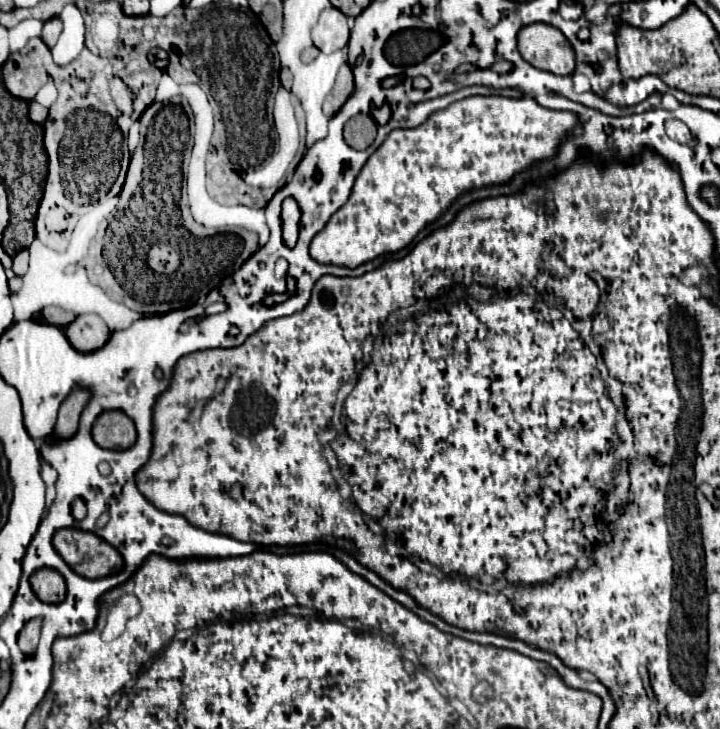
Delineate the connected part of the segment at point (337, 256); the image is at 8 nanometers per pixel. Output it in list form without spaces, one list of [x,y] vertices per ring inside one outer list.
[[[467,97],[433,113],[423,125],[415,129],[395,129],[387,135],[383,145],[369,157],[355,179],[349,201],[331,215],[329,223],[313,237],[311,257],[319,263],[341,267],[357,267],[383,253],[399,251],[413,241],[413,237],[441,211],[449,207],[463,191],[471,187],[485,187],[505,183],[521,169],[527,169],[539,159],[555,155],[565,135],[577,127],[577,115],[569,111],[553,111],[537,105],[535,99],[509,97]]]

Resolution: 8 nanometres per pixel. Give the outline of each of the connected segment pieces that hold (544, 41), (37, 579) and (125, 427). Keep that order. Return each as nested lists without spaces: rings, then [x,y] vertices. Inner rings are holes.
[[[531,23],[517,35],[521,57],[537,69],[555,75],[571,75],[575,69],[575,53],[567,37],[547,23]]]
[[[37,569],[31,575],[29,583],[37,599],[41,599],[43,603],[61,603],[65,599],[65,579],[55,569]]]
[[[105,411],[93,423],[93,441],[103,449],[127,449],[135,443],[133,421],[123,411]]]

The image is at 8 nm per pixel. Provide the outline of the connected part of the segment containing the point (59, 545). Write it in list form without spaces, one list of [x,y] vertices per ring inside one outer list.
[[[77,527],[57,529],[53,535],[53,547],[77,575],[87,579],[101,579],[123,567],[123,557],[113,545],[95,533]]]

